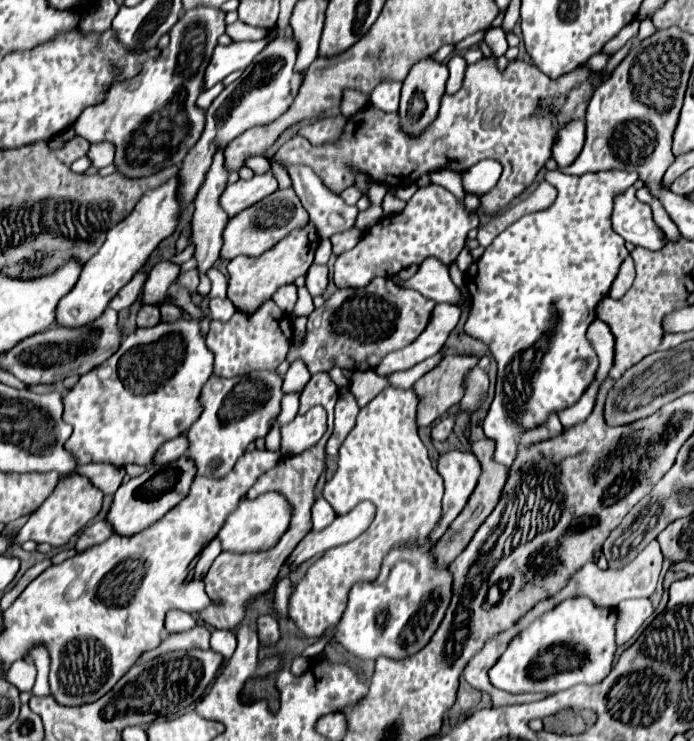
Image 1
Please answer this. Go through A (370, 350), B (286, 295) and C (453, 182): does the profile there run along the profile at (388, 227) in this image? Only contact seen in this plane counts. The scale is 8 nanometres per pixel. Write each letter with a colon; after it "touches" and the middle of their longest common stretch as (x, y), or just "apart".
A: touches (366, 284)
B: apart
C: touches (448, 190)

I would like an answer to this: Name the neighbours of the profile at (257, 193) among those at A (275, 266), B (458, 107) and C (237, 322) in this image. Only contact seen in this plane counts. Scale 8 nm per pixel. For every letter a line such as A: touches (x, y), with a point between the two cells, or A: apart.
A: apart
B: touches (274, 174)
C: apart

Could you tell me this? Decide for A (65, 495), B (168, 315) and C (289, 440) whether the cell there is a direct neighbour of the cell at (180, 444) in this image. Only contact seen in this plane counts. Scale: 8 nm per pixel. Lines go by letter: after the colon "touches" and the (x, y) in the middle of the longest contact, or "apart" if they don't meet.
A: apart
B: apart
C: apart

